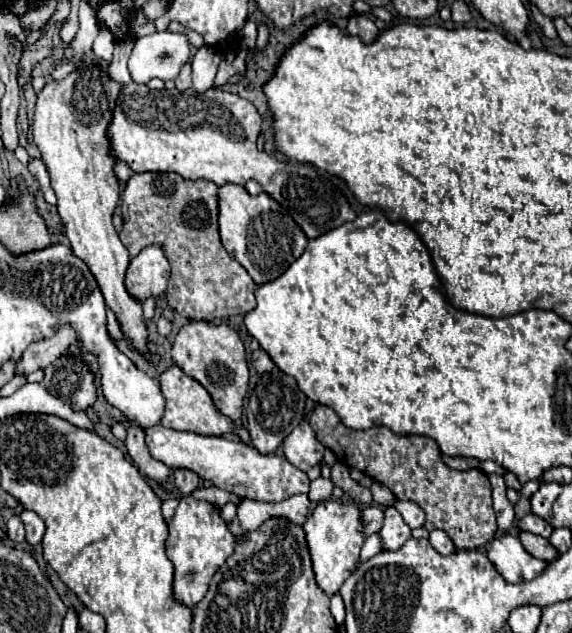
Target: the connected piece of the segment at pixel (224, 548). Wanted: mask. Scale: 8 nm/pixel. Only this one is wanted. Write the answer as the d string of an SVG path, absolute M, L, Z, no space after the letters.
M187 495L181 497L173 521L169 521L169 539L167 539L167 557L175 565L175 599L183 605L195 607L207 593L213 573L225 563L233 553L233 535L227 529L227 523L219 517L219 511L205 501L197 501Z

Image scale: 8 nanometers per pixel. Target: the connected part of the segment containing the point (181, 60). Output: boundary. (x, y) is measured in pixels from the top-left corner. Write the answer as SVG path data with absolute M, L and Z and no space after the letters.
M165 29L137 37L129 57L131 79L135 83L149 83L155 77L161 81L173 81L189 61L189 55L191 43L185 33L171 33Z

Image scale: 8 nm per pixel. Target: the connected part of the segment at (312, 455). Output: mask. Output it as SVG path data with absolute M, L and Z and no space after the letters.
M301 421L299 427L295 427L283 441L283 451L291 465L299 467L301 471L309 471L313 465L321 463L325 447L315 439L311 425Z

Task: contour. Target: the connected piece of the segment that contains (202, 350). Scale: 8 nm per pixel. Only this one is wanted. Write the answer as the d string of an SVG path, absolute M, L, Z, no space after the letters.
M191 321L183 325L173 341L173 361L189 377L197 379L207 389L221 415L229 417L233 423L243 425L241 413L249 385L249 367L247 367L245 347L235 329L231 329L225 323L217 325L209 321Z

